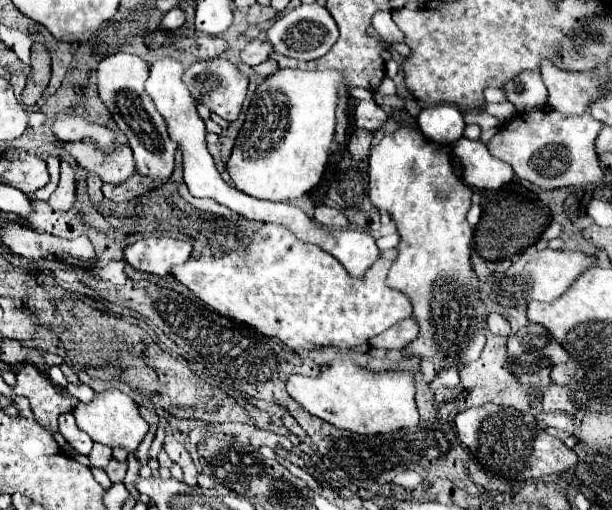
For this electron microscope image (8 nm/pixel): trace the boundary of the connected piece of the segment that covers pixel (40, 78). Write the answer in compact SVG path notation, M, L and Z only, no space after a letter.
M35 43L31 47L31 73L27 77L27 85L23 89L23 103L25 105L35 105L45 87L49 85L51 77L51 53L43 43Z

